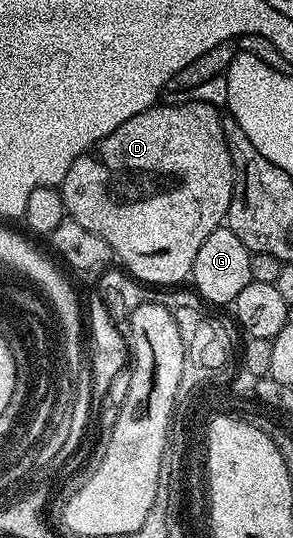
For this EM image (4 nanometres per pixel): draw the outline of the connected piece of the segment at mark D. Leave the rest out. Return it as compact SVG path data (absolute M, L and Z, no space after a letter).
M188 100L185 104L164 104L157 103L155 106L146 109L142 114L134 114L118 130L114 130L106 138L102 138L93 148L81 154L70 166L63 184L59 185L58 191L64 200L64 211L78 226L86 226L98 238L102 238L112 247L113 257L126 269L129 276L140 281L141 284L149 286L180 286L191 277L194 258L198 258L198 249L202 242L214 234L214 230L221 227L228 219L228 207L231 204L232 191L235 190L235 166L231 160L230 150L227 149L227 139L223 137L221 109L214 105L207 104L204 100Z

